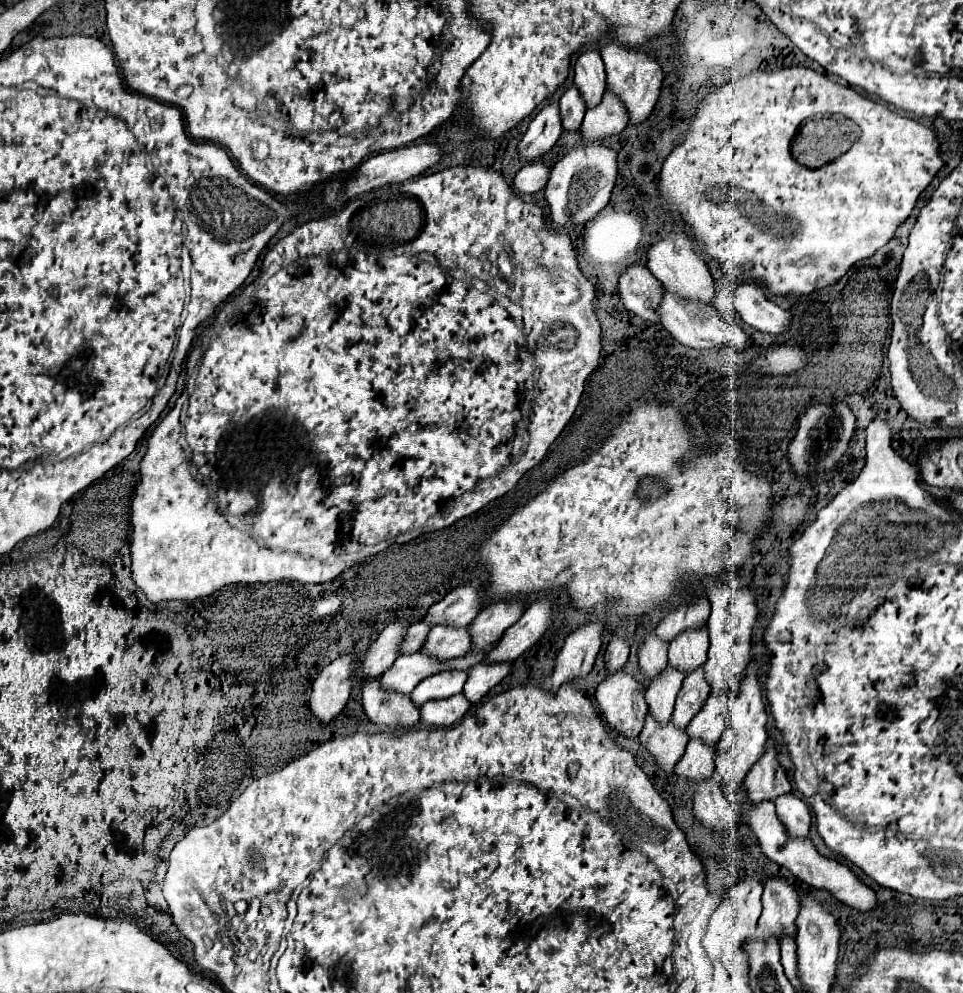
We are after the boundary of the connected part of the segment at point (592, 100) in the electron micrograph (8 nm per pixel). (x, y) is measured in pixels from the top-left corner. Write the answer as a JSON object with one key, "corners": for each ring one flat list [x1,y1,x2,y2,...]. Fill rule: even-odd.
{"corners":[[596,49,582,51,574,63,574,83,582,91,588,107,594,107,604,93,606,73,602,57]]}

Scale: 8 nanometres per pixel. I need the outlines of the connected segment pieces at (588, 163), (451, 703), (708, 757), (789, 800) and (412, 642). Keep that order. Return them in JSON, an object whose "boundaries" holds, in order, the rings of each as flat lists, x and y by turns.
{"boundaries":[[[604,141,582,143,568,151,552,167,550,181,546,185,546,201,550,205,552,221,558,227,568,223,584,223,592,219,610,199,618,175,618,153,604,145]],[[458,693,448,699,426,701,420,707,420,717,424,723,432,727,450,727,458,723,468,713,468,709,470,709,470,701,462,693]],[[690,739,682,759,676,763,676,773,688,779,706,779,714,773,714,763,716,763,718,749,716,745,708,745,702,739]],[[784,793,780,797,774,799,776,805,776,813,778,819,786,825,786,829,790,829,790,835,808,835,810,829,810,809,806,807,806,803,802,803,794,793]],[[418,621,418,623,410,625,410,631,406,633,406,643,402,643,402,653,420,651,422,645,426,643,430,629,432,629,432,625,428,621]]]}

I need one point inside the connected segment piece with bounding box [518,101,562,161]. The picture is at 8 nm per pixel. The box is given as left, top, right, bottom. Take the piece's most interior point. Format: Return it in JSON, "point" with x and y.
{"point":[543,132]}

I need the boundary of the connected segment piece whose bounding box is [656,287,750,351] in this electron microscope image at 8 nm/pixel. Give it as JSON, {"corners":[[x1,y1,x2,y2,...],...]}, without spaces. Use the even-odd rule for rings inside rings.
{"corners":[[662,287,662,303,656,309,662,327,680,343,694,347,694,349,712,349,712,347,732,347,736,351,742,351,750,345,746,333,738,327,738,325,730,325,722,319,720,311,712,305,712,303,702,303,698,299,684,299,678,297,676,293,668,291,666,287]]}

